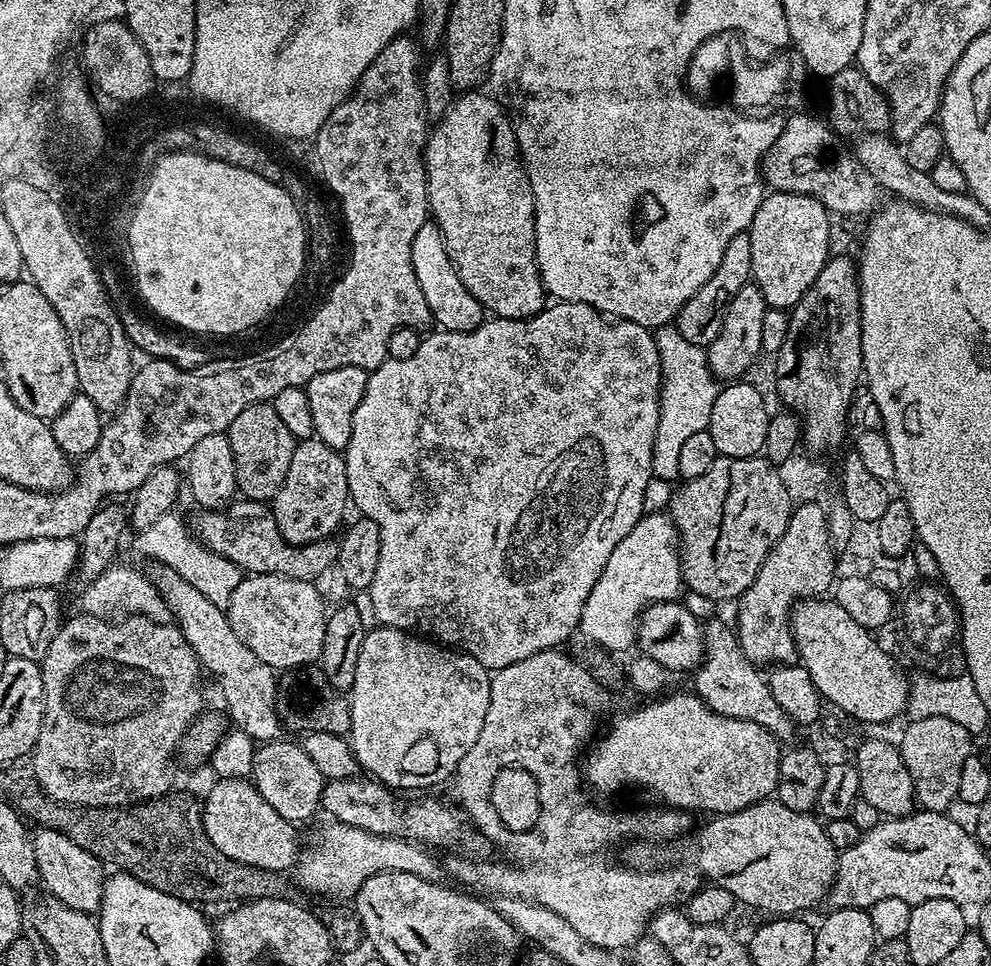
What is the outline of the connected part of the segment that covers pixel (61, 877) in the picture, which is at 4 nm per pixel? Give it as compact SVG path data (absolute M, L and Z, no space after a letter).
M45 826L37 827L32 832L32 845L40 875L39 883L44 884L43 891L58 902L70 906L70 910L99 913L106 879L106 868L102 861L87 850L82 850L82 846L70 842L70 838L57 835Z

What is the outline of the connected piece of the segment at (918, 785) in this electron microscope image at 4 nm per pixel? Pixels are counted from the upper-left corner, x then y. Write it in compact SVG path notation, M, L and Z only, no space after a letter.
M922 718L913 720L909 728L898 739L900 757L910 770L910 778L914 782L916 804L925 812L947 813L948 807L958 800L958 781L962 775L962 762L973 755L973 733L966 730L958 722L950 722L950 718Z

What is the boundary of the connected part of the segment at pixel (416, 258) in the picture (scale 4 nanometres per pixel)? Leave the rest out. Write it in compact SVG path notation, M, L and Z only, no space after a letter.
M429 222L414 234L414 250L412 251L414 274L418 274L418 282L422 286L422 294L426 294L426 303L430 305L433 321L446 332L469 332L484 323L486 313L484 307L462 286L462 278L458 278L456 268L444 249L444 240L440 236L440 228L435 222Z

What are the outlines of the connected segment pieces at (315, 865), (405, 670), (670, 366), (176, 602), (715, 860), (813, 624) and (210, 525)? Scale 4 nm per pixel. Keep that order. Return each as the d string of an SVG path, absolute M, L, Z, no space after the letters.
M328 822L328 825L321 830L320 837L305 852L303 849L299 853L294 865L294 873L296 872L297 882L306 891L313 892L316 896L348 896L348 898L352 898L362 886L362 882L366 882L366 878L379 872L409 872L418 874L418 878L426 878L426 882L431 884L441 883L446 876L445 865L439 864L431 854L433 855L427 847L411 840L402 840L399 836L375 836L361 828Z
M372 626L367 629L362 638L362 650L358 650L358 667L354 670L354 686L350 693L350 707L352 709L352 730L350 733L350 743L353 749L358 750L358 764L361 769L364 768L369 777L375 778L380 781L381 784L387 784L389 788L393 790L401 790L400 788L428 788L424 790L432 790L435 784L440 784L444 779L451 777L455 773L458 762L462 758L466 758L466 750L470 750L470 746L474 746L474 742L478 742L478 734L482 734L482 722L486 718L486 709L490 707L490 682L492 681L490 675L490 669L486 666L482 666L482 662L478 662L478 658L474 658L470 654L459 651L455 648L449 648L443 644L435 643L423 636L417 636L410 632L403 632L397 628L386 628L383 626Z
M674 326L655 329L658 358L660 359L660 413L658 434L654 434L654 458L652 475L659 480L680 480L678 457L684 443L699 432L707 432L710 410L714 410L714 398L718 398L721 385L712 367L708 365L708 353L701 345L686 342Z
M157 567L156 576L154 575L154 583L156 585L156 589L160 592L162 599L164 599L165 605L171 612L171 615L174 617L174 623L177 628L179 628L180 633L186 638L186 642L190 642L190 646L194 650L194 654L200 659L201 665L205 669L208 668L210 671L216 675L216 680L220 683L220 692L224 695L224 704L228 707L227 715L230 717L232 715L232 720L237 729L239 731L244 732L249 738L254 742L267 742L270 740L277 739L281 735L282 725L280 719L278 718L278 714L276 713L276 682L278 679L277 669L270 667L266 662L262 662L262 658L258 658L258 654L254 654L254 650L250 650L250 646L246 646L240 638L238 638L238 634L234 634L234 626L230 626L230 622L228 621L228 613L225 611L223 607L215 605L214 602L210 602L202 592L199 592L194 586L186 582L183 577L180 577L178 573L175 573L174 570L167 567Z
M769 798L737 812L721 812L709 820L712 820L709 824L695 829L691 861L695 871L703 879L704 876L708 879L705 881L709 885L730 890L741 905L749 904L760 912L768 912L764 914L772 918L792 918L804 914L807 908L814 907L819 900L827 897L836 877L838 850L830 842L827 827L812 812L790 810L790 806L782 806L780 800Z
M828 598L802 600L793 607L790 623L799 663L808 669L810 678L814 678L814 686L827 703L842 706L842 710L846 710L846 714L853 716L861 725L884 724L895 716L905 715L909 677L904 677L895 658L872 637L875 635L869 629L858 626L858 622L854 622L854 618L850 618L842 606Z
M240 498L223 510L204 510L199 514L201 516L197 518L196 526L194 524L194 532L200 543L214 554L236 564L241 573L261 576L275 572L277 576L316 582L319 581L319 576L324 576L328 571L336 568L340 545L335 539L315 540L310 544L288 544L286 538L282 538L282 534L278 530L278 522L267 503Z

